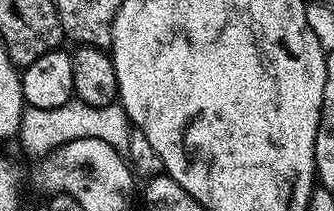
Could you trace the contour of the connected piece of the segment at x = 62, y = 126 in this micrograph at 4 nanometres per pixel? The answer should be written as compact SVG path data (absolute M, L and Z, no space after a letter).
M77 99L62 103L62 107L25 108L20 120L18 142L28 153L47 155L58 145L65 145L74 139L102 139L102 143L110 143L121 155L127 154L128 144L133 126L128 119L128 112L119 103L104 107L90 107Z

